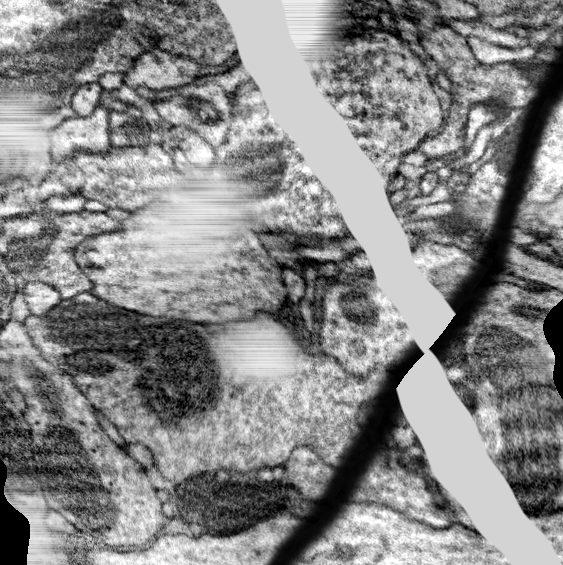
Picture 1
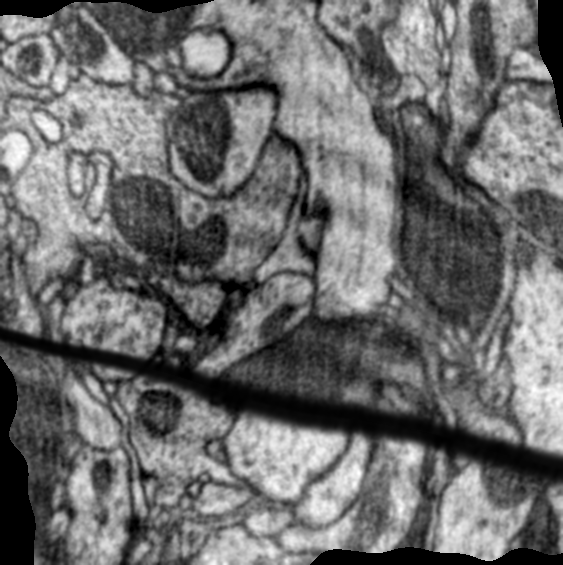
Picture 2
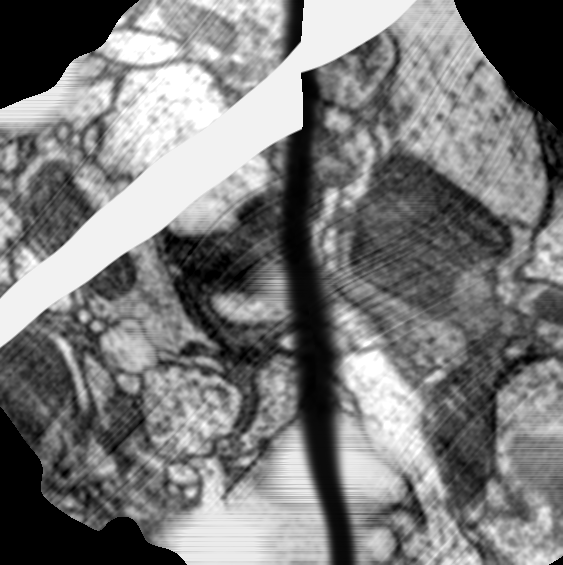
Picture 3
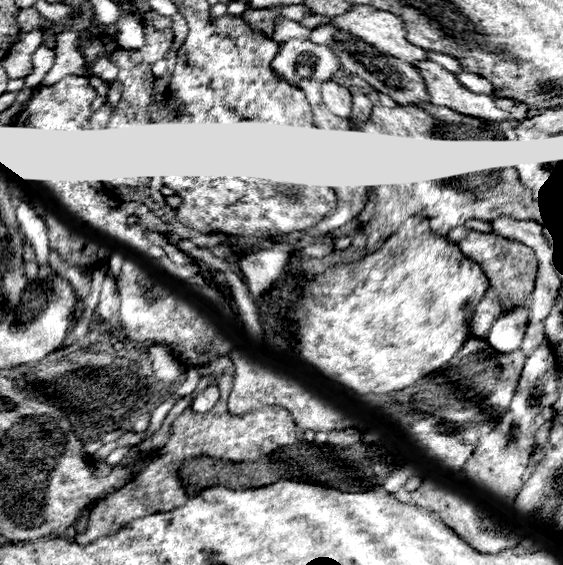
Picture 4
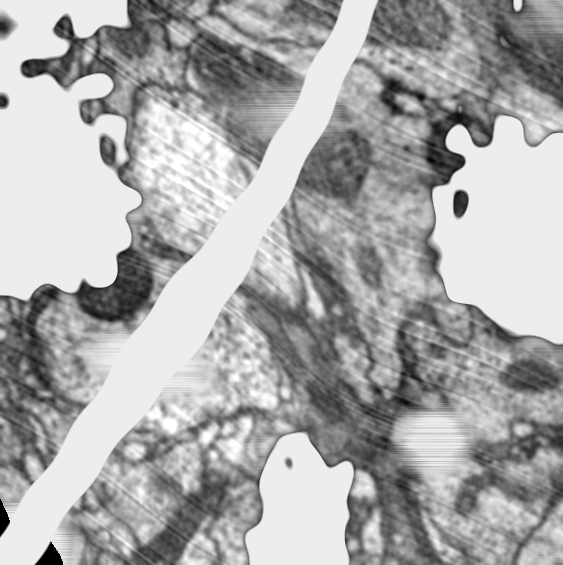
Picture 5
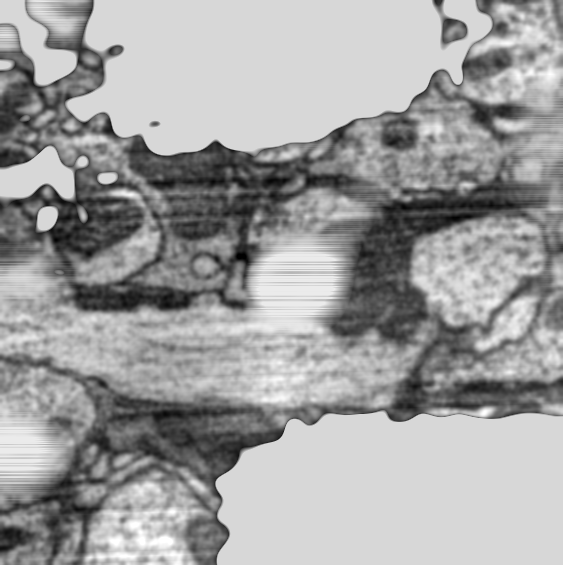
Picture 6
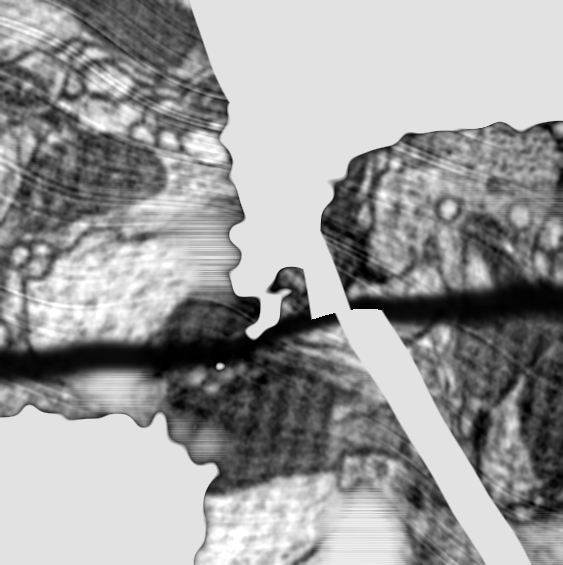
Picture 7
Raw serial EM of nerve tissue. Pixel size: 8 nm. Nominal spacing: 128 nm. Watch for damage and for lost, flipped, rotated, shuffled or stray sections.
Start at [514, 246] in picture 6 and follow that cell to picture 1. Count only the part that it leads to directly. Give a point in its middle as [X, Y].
[187, 269]

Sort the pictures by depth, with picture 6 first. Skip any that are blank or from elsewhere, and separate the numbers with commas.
6, 2, 3, 7, 4, 1, 5

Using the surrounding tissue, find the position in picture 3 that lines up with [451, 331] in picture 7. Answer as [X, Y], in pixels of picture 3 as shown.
[416, 375]

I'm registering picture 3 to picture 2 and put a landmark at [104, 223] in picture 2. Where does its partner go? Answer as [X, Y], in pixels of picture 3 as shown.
[239, 492]

